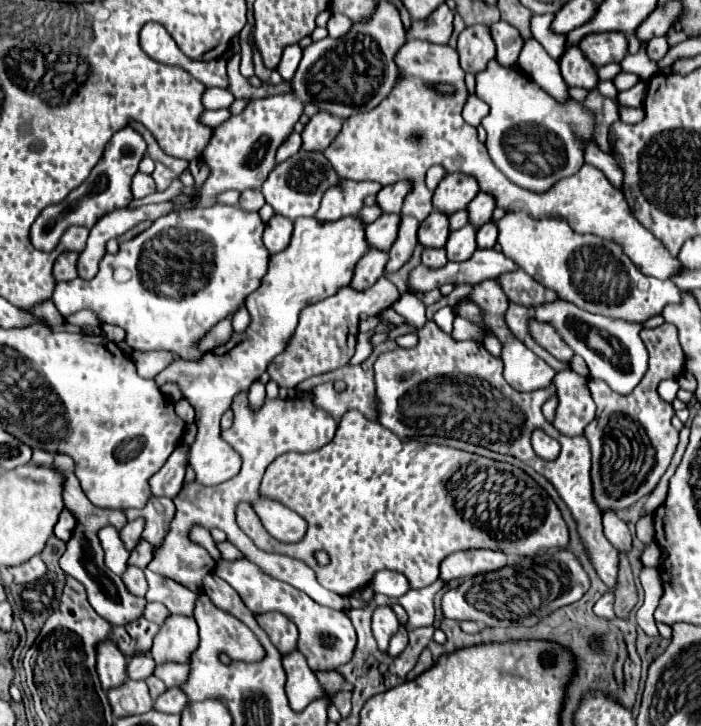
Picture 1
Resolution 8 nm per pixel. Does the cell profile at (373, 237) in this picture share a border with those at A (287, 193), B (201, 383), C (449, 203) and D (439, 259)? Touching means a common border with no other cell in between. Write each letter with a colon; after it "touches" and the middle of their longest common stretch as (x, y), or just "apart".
A: apart
B: touches (365, 238)
C: apart
D: apart

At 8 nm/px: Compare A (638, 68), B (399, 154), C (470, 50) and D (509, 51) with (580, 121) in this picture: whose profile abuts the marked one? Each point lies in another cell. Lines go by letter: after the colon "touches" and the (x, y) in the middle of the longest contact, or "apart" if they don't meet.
A: apart
B: touches (521, 185)
C: touches (485, 66)
D: touches (504, 65)

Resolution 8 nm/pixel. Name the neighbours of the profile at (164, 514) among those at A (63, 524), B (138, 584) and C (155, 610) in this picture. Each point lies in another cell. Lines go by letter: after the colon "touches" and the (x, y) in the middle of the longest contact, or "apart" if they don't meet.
A: apart
B: apart
C: apart

